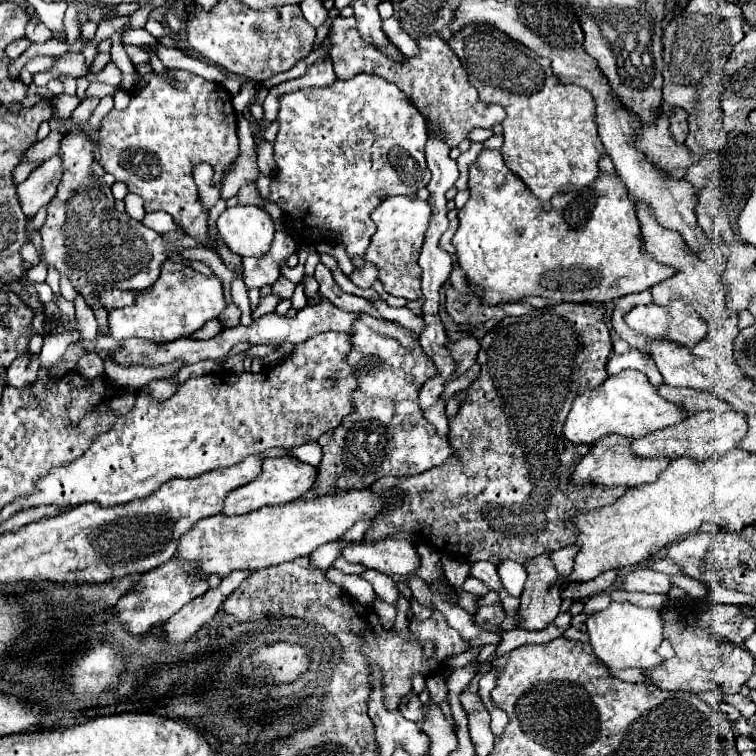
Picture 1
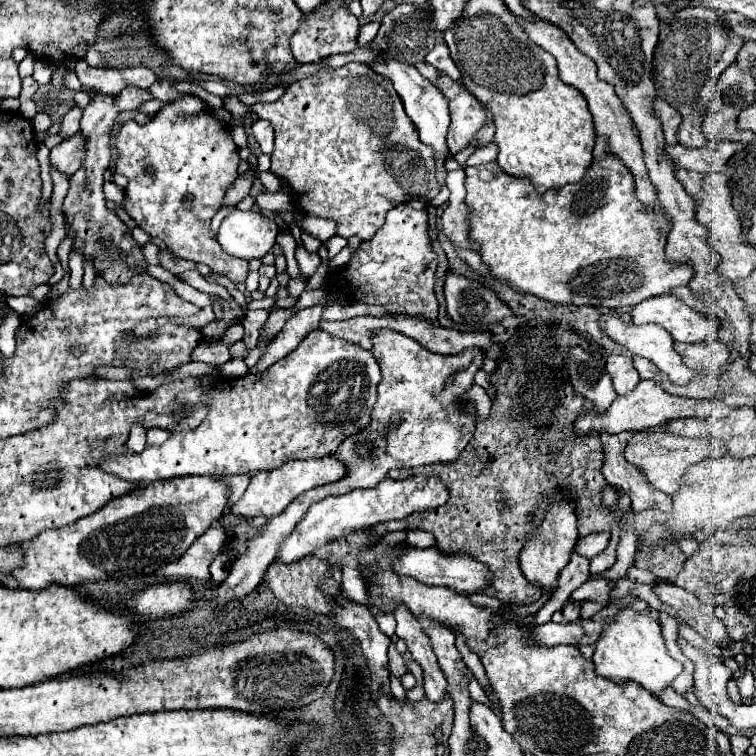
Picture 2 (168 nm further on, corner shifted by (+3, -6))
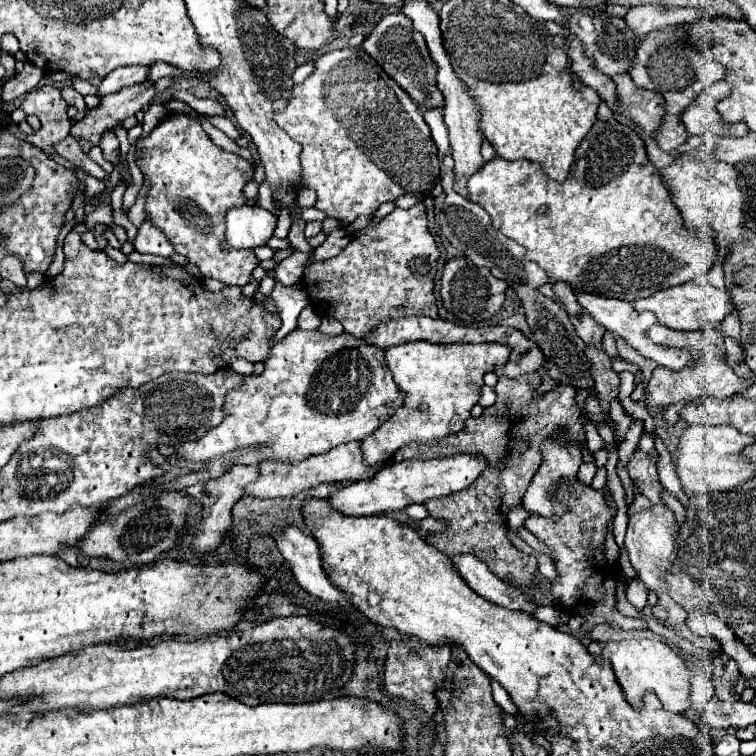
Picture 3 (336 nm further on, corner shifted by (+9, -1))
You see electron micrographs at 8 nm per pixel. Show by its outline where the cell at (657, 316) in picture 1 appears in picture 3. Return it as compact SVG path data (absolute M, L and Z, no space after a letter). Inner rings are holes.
M687 282L687 284L679 284L679 286L673 286L673 288L665 288L665 290L659 290L655 292L653 296L649 298L641 298L641 300L635 300L633 302L633 308L637 312L653 312L657 316L657 320L671 328L671 330L681 330L681 332L693 332L693 330L703 330L703 328L715 328L723 322L723 318L727 314L731 314L733 310L733 304L727 296L727 292L707 284L707 282L701 282L701 284L693 284L693 282Z

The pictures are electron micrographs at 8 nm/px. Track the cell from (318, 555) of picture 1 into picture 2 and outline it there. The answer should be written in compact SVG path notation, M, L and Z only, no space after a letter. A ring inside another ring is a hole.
M409 531L407 533L407 539L405 539L407 545L417 545L417 547L433 547L435 545L435 537L427 531Z

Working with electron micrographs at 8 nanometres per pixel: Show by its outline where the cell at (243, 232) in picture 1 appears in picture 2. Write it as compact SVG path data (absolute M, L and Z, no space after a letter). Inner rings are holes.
M233 211L221 223L217 239L221 247L239 259L259 259L273 249L277 223L263 213Z

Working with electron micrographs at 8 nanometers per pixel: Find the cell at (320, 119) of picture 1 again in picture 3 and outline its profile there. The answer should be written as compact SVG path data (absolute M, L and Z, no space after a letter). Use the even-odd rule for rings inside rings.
M363 48L331 50L313 64L313 74L303 84L293 86L291 100L285 110L275 112L275 120L303 146L301 180L317 192L315 208L347 226L359 216L371 216L383 202L397 200L403 194L421 196L429 192L429 186L433 188L439 178L439 158L429 128L409 94Z

